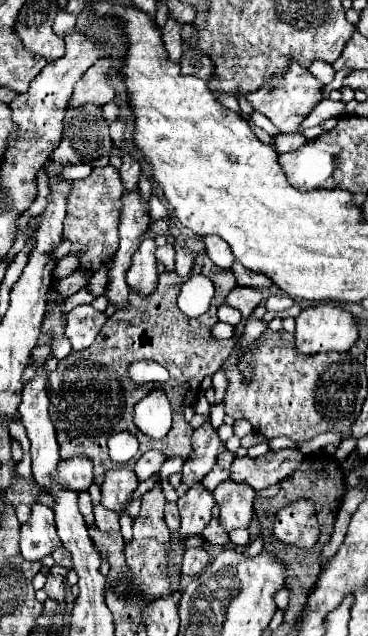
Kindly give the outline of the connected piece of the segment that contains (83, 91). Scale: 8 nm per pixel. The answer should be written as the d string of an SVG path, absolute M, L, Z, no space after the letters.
M101 57L97 63L93 63L85 75L77 81L71 105L85 105L85 103L97 103L105 105L115 97L115 91L111 87L111 69L113 69L113 57Z

